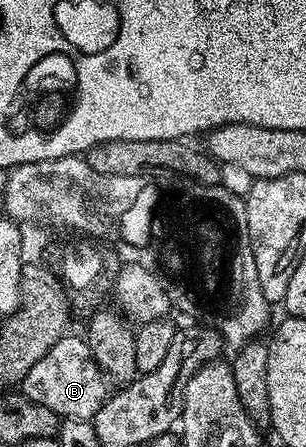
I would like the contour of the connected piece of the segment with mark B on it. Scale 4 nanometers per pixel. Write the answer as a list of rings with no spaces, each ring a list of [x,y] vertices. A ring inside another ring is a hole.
[[[66,335],[31,371],[27,371],[23,382],[24,396],[29,400],[39,403],[43,407],[51,407],[58,418],[77,417],[81,421],[88,421],[103,407],[107,396],[107,378],[100,367],[96,365],[95,359],[89,350],[85,339]]]

